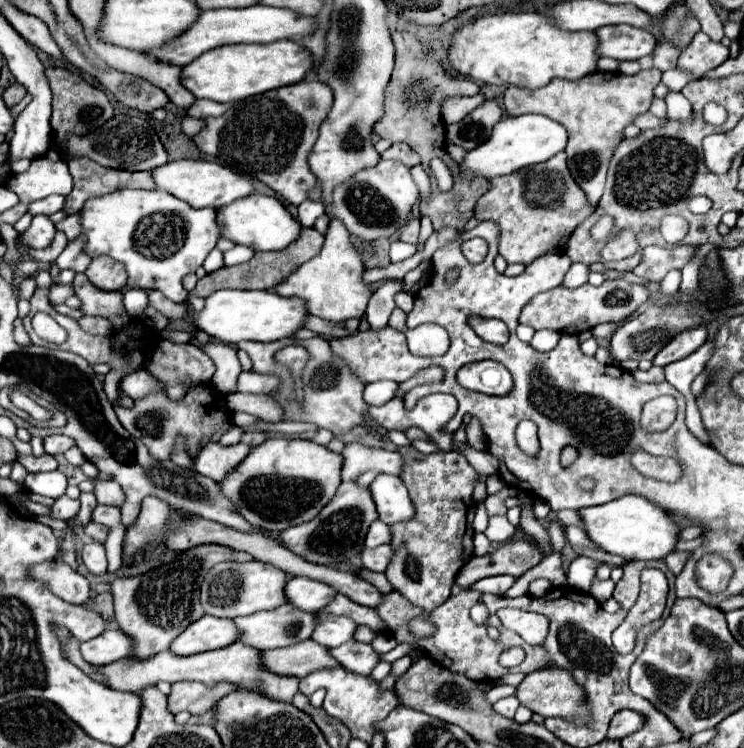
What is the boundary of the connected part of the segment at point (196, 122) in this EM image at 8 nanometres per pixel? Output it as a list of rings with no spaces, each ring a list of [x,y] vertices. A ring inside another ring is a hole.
[[[184,117],[182,119],[182,131],[188,135],[188,137],[194,137],[200,129],[202,129],[204,121],[202,119],[190,119],[190,117]]]

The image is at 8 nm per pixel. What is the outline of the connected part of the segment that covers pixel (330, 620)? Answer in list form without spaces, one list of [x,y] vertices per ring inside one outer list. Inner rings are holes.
[[[324,611],[316,613],[316,617],[318,617],[318,623],[310,637],[312,641],[316,641],[324,647],[336,647],[336,645],[342,645],[344,641],[352,639],[356,623],[350,621],[348,617],[336,617],[336,615],[330,615]]]

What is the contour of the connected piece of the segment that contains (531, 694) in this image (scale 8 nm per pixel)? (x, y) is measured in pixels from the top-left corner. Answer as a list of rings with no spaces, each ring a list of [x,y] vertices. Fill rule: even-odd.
[[[552,667],[534,671],[524,677],[524,681],[516,687],[516,697],[520,705],[528,707],[532,713],[540,717],[566,717],[578,725],[584,725],[588,721],[588,709],[584,705],[584,689],[570,677],[570,673],[564,673],[564,669]]]

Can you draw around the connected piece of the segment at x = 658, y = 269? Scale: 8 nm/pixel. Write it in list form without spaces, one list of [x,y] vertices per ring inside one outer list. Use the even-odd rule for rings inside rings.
[[[680,245],[674,249],[646,247],[642,249],[642,261],[634,267],[632,273],[648,281],[662,281],[668,271],[682,269],[696,255],[696,251],[696,245]]]

